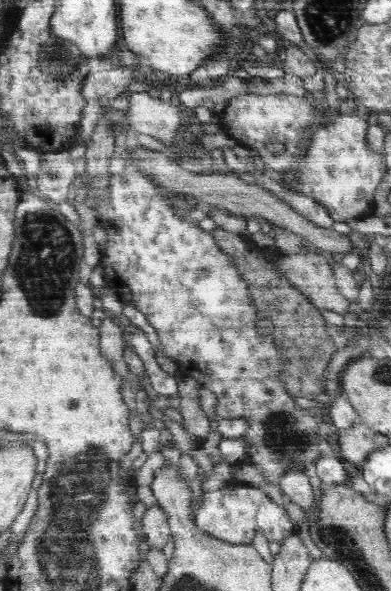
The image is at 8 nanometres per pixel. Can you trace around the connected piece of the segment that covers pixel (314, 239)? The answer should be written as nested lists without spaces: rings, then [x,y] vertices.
[[[138,147],[131,150],[135,155],[135,162],[139,162],[140,170],[151,178],[152,182],[158,182],[161,188],[167,188],[171,192],[178,194],[188,194],[191,199],[197,199],[207,203],[212,208],[217,207],[221,210],[232,213],[233,215],[242,215],[245,218],[256,217],[266,218],[270,223],[280,229],[286,229],[298,236],[301,236],[305,242],[314,248],[314,251],[328,250],[328,252],[354,252],[352,246],[355,236],[352,234],[340,234],[332,228],[322,228],[314,224],[311,220],[304,218],[290,204],[284,203],[278,199],[278,196],[262,189],[258,185],[250,185],[242,179],[232,174],[228,175],[222,172],[214,173],[196,173],[185,168],[185,163],[175,160],[169,154],[161,153]]]

